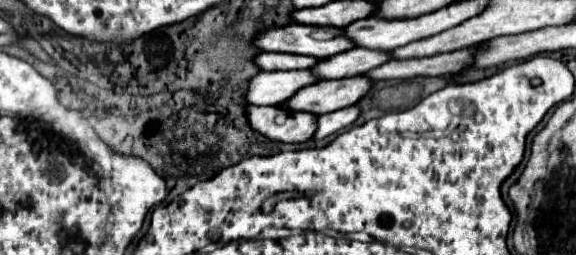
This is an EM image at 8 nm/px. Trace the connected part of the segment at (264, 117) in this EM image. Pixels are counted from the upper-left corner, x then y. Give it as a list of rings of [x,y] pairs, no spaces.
[[[247,107],[251,127],[273,141],[303,143],[315,135],[317,115],[307,111],[291,111],[287,107]]]

